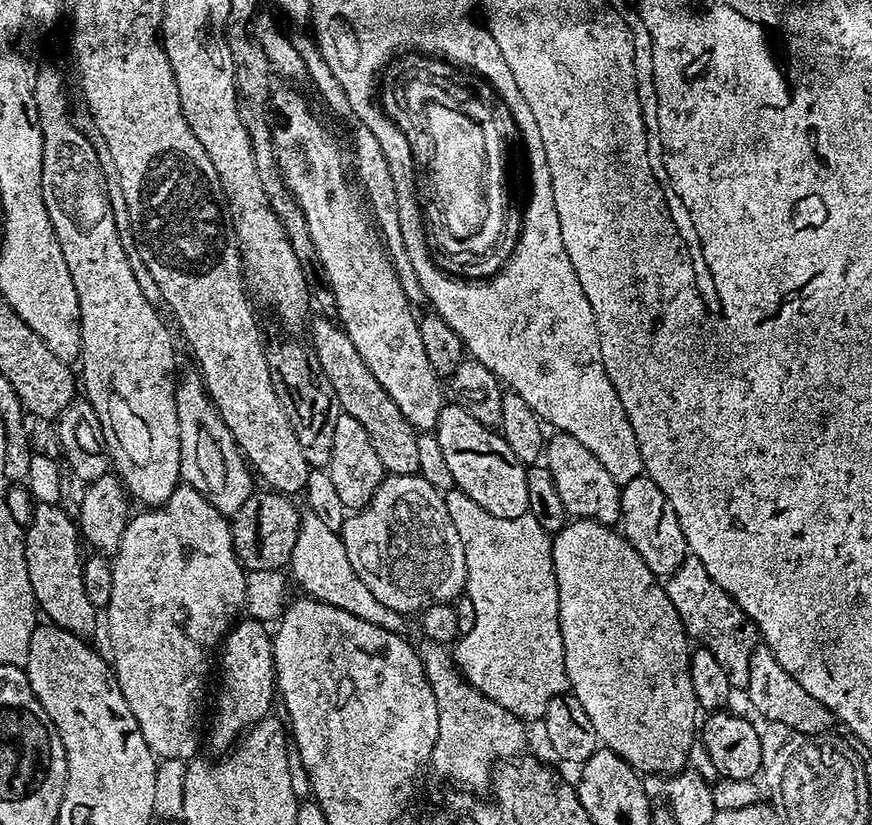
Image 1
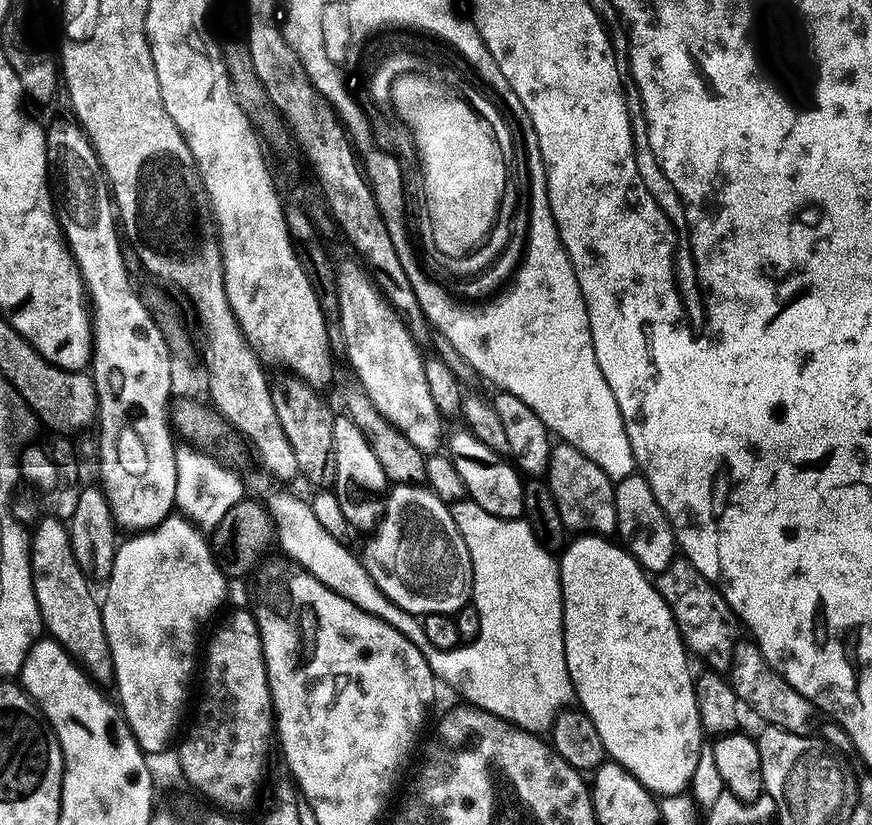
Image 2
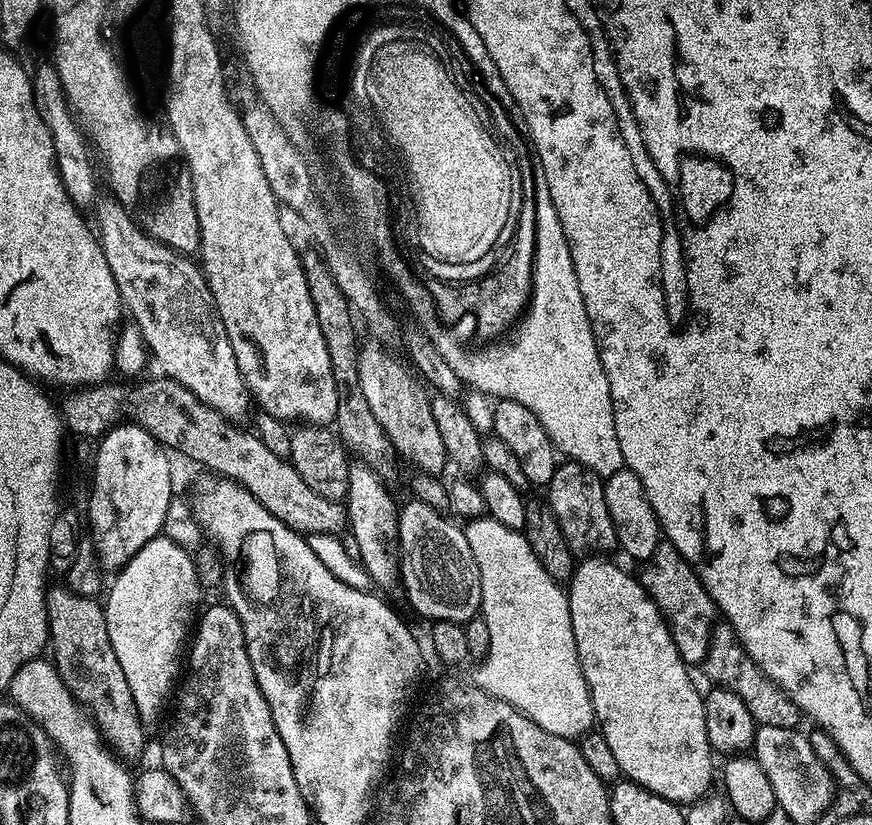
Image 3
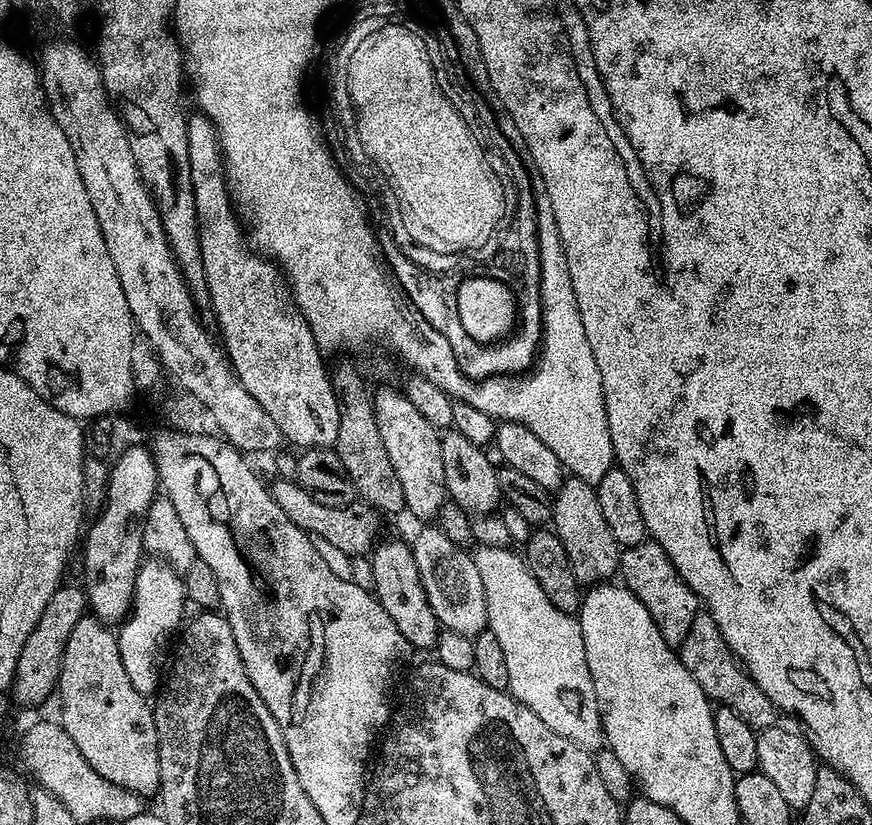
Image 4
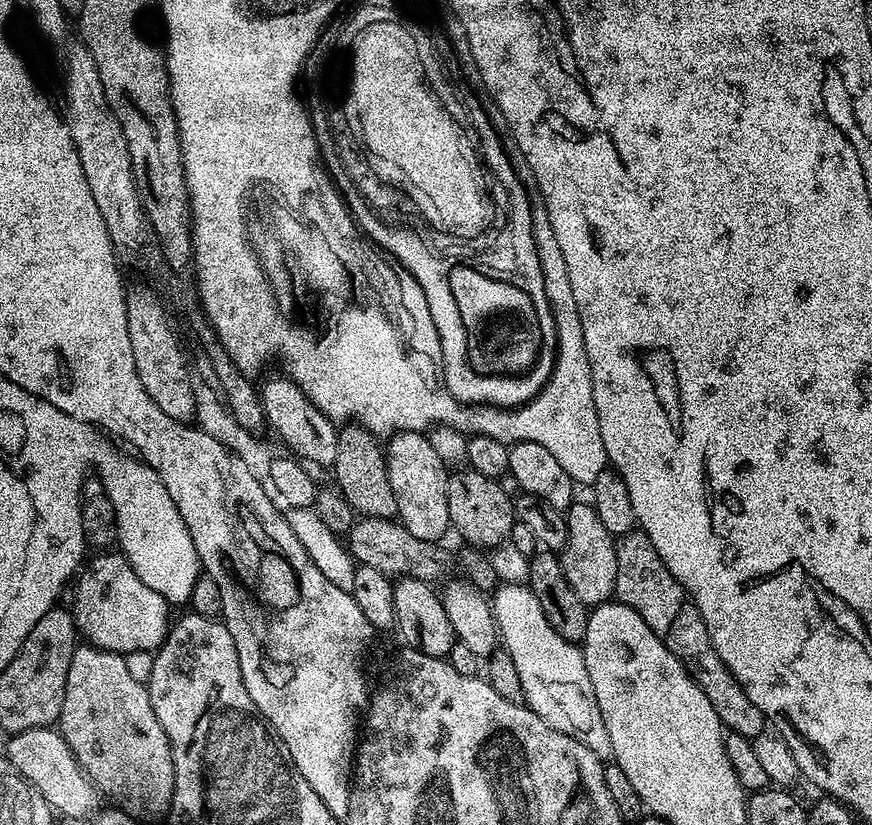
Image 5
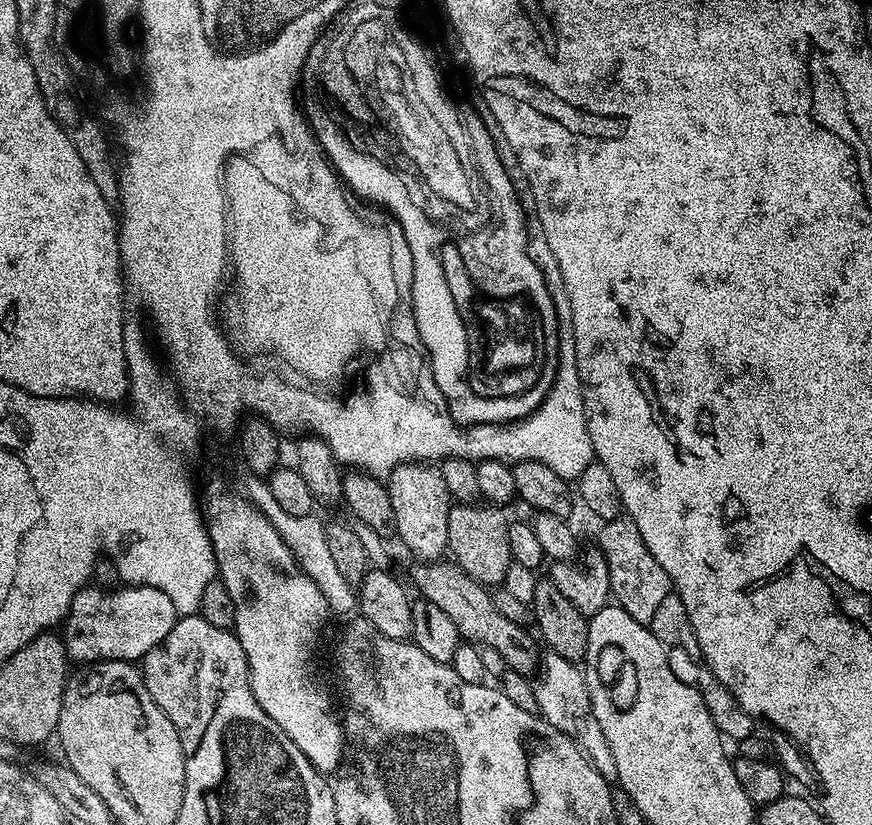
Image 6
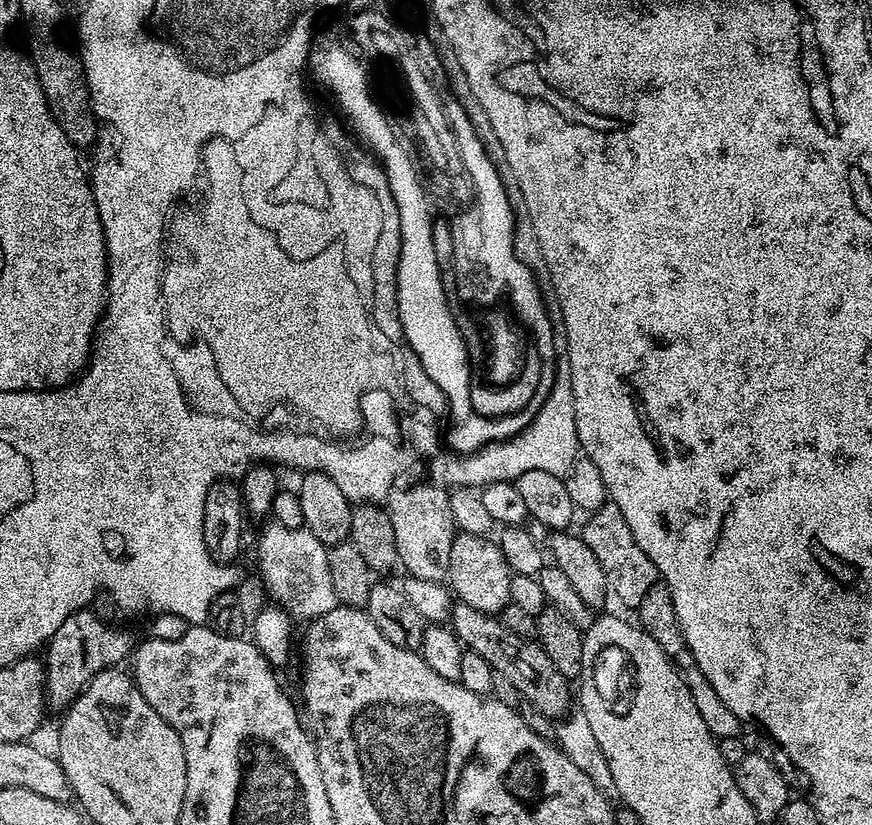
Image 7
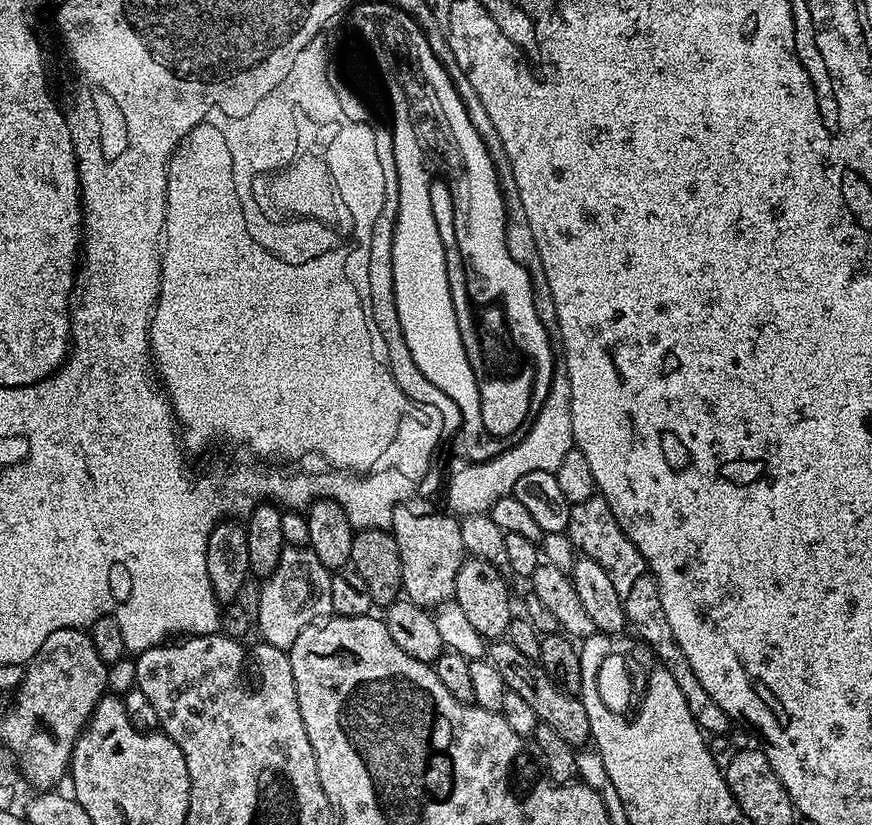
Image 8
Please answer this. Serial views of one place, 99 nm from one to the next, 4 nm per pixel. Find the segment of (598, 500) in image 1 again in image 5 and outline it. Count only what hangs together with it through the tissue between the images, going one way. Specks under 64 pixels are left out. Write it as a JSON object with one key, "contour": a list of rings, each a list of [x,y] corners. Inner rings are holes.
{"contour":[[[573,503],[566,513],[568,537],[563,552],[559,553],[562,574],[566,582],[570,582],[570,590],[582,598],[589,606],[607,604],[615,597],[618,582],[618,554],[616,540],[602,526],[602,518],[598,518],[591,503]]]}

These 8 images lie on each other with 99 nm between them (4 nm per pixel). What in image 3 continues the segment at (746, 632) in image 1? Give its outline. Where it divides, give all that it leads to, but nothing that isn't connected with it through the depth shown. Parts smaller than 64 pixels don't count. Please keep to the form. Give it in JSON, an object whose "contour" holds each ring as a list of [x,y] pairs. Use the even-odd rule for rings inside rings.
{"contour":[[[667,542],[658,545],[654,554],[650,554],[650,558],[643,561],[641,568],[644,569],[638,572],[640,585],[644,587],[646,594],[650,594],[650,598],[664,615],[674,638],[674,646],[678,646],[678,654],[689,666],[703,665],[704,659],[708,657],[712,629],[718,620],[718,609],[696,569],[674,545]]]}

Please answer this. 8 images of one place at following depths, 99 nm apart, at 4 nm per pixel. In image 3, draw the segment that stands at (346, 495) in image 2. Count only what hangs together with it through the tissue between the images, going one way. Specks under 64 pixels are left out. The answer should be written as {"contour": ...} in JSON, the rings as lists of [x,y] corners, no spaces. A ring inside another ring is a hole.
{"contour":[[[352,462],[348,465],[347,531],[359,543],[360,564],[368,572],[371,583],[377,588],[396,588],[400,578],[400,561],[394,547],[398,503],[388,493],[389,488],[380,475],[368,464]]]}

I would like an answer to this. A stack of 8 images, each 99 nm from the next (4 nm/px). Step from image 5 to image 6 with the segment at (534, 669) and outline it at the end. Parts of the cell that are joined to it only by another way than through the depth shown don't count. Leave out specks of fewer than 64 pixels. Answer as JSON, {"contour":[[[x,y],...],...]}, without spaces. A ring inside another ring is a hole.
{"contour":[[[545,651],[538,668],[539,676],[540,681],[536,680],[534,684],[540,707],[539,715],[584,751],[586,758],[594,766],[594,770],[602,774],[606,783],[610,786],[615,785],[618,781],[618,765],[614,763],[614,754],[610,750],[610,742],[606,742],[606,734],[602,734],[602,726],[598,726],[598,718],[594,718],[583,671],[573,661]]]}

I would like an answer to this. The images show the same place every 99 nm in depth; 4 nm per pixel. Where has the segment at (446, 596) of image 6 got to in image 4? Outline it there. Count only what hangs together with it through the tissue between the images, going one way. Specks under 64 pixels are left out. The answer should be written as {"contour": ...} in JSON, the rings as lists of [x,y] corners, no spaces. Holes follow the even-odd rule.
{"contour":[[[276,478],[276,481],[271,481],[270,491],[274,502],[282,506],[282,514],[286,514],[286,518],[290,518],[294,526],[311,534],[317,541],[325,540],[348,557],[368,556],[377,543],[376,531],[380,528],[379,522],[376,521],[378,513],[368,504],[353,502],[341,508],[322,506],[322,502],[314,502],[308,491],[292,478]]]}

